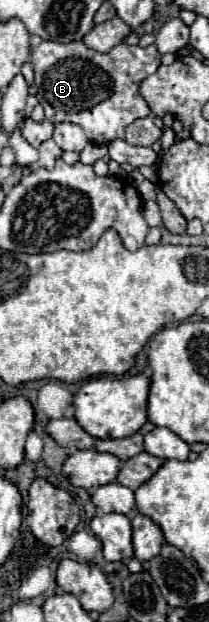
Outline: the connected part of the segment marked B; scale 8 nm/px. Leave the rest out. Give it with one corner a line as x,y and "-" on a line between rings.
41,40
31,50
31,62
37,100
45,108
45,118
53,124
79,124
91,142
109,144
117,138
125,138
125,128
131,122
149,116
149,106
137,86
161,66
161,54
155,44
141,48
121,42
111,52
101,54
87,48
83,42
63,44

